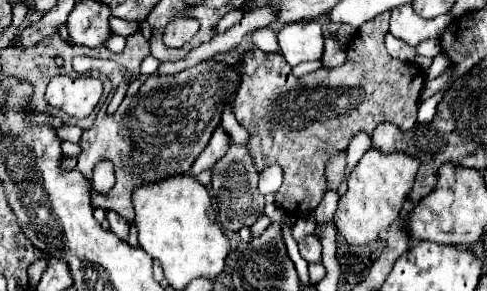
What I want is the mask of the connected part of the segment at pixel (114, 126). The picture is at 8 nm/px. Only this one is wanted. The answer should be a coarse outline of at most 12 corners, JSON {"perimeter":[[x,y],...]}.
{"perimeter":[[201,61],[151,75],[101,107],[65,159],[91,177],[115,163],[95,207],[133,221],[139,183],[189,173],[233,103],[239,69]]}

